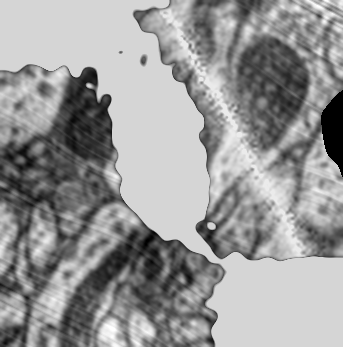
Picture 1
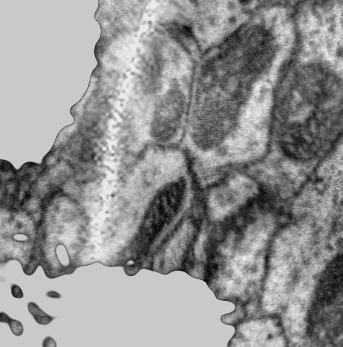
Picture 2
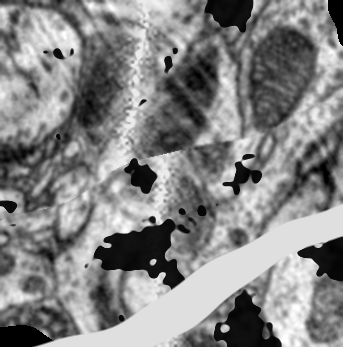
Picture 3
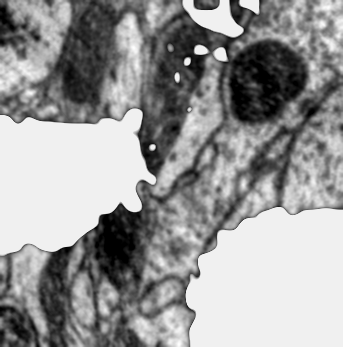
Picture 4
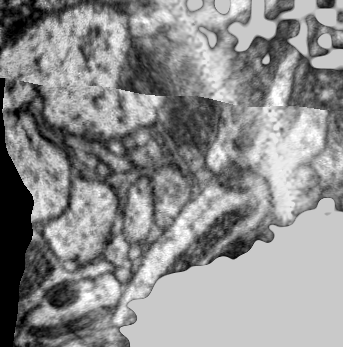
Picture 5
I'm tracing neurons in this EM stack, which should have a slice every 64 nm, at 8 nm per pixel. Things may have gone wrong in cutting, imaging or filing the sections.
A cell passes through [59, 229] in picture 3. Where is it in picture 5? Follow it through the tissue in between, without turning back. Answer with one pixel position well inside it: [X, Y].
[138, 209]

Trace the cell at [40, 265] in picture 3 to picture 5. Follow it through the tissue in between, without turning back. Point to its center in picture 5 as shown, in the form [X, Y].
[75, 309]

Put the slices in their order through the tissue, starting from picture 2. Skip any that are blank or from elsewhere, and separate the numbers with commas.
2, 5, 1, 4, 3

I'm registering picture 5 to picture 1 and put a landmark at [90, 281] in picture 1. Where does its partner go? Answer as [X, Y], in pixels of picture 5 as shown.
[175, 265]

